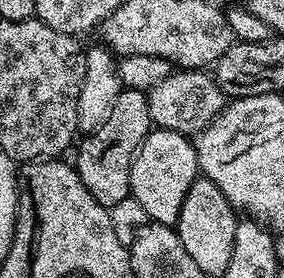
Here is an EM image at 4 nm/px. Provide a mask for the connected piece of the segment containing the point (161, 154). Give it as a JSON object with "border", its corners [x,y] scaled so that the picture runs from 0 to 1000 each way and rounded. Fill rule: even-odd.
{"border":[[[539,460],[521,471],[514,504],[472,561],[472,590],[458,604],[458,709],[500,734],[525,802],[616,817],[627,777],[641,763],[641,719],[655,719],[655,691],[669,691],[669,662],[690,655],[701,608],[690,532],[665,486]]]}

